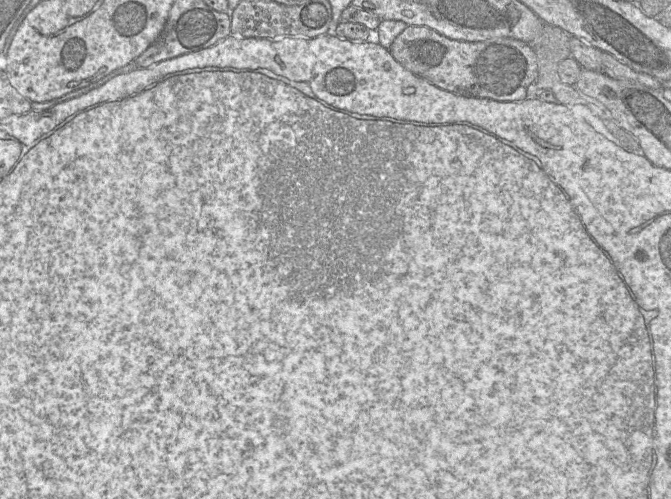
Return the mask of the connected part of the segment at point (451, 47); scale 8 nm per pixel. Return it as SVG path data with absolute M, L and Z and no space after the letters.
M408 26L389 48L394 59L407 70L440 89L478 98L500 102L535 99L539 94L536 84L538 60L531 45L512 38L492 38L482 42L466 42L448 39L426 26Z

